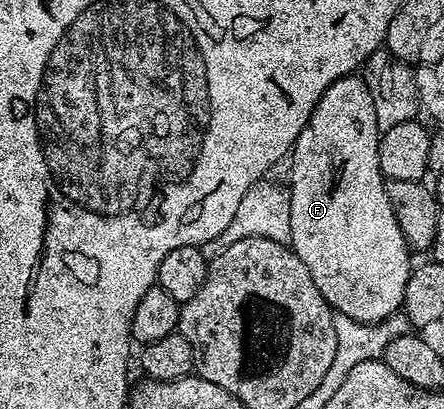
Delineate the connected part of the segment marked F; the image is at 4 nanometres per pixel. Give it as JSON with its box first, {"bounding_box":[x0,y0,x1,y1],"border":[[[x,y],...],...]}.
{"bounding_box":[288,74,414,324],"border":[[[359,74],[344,75],[338,81],[334,81],[322,93],[318,105],[310,113],[308,124],[298,133],[296,143],[292,146],[290,160],[292,159],[292,183],[288,187],[290,193],[290,237],[291,248],[296,252],[297,257],[310,269],[310,277],[314,277],[314,285],[322,293],[322,297],[327,301],[333,312],[353,318],[354,321],[366,324],[382,324],[384,320],[401,310],[406,291],[406,281],[410,277],[414,266],[413,256],[410,254],[408,243],[402,237],[402,229],[398,225],[398,217],[386,197],[386,182],[383,173],[380,171],[380,140],[382,132],[378,125],[378,117],[374,117],[374,97],[370,97],[370,89],[364,84],[363,78]]]}

